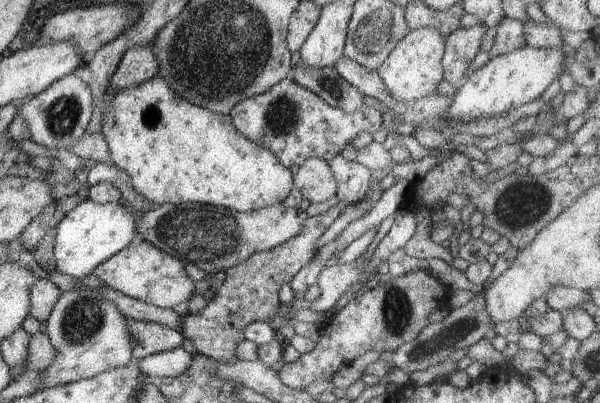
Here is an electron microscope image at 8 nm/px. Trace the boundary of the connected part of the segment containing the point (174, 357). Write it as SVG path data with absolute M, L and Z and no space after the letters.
M181 347L141 358L137 365L149 379L156 380L162 377L174 378L183 373L191 360L192 355Z

